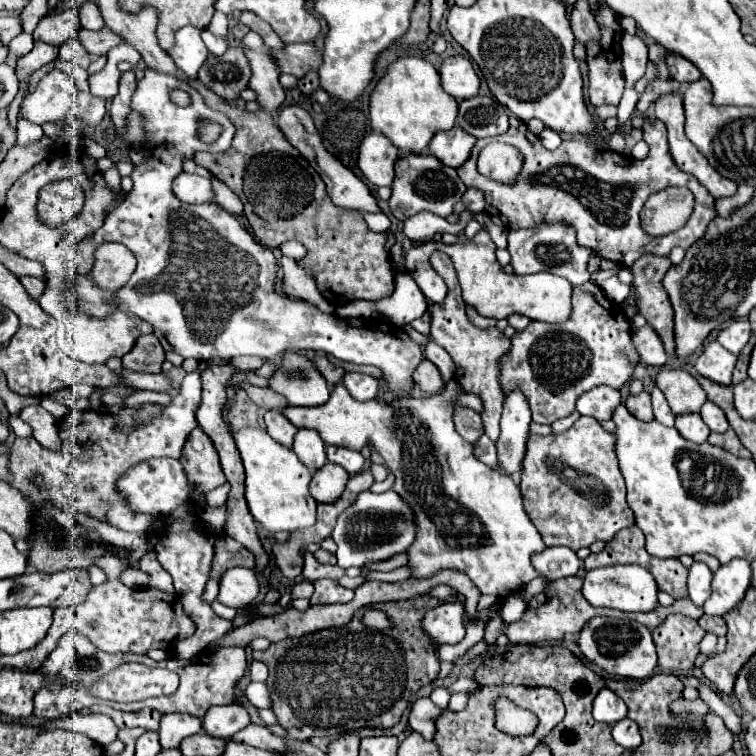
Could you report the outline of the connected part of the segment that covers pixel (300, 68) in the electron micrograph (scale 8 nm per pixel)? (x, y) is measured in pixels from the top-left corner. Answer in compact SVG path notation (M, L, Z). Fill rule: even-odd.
M288 44L284 50L270 50L282 72L304 78L308 72L316 72L322 64L322 54L314 44Z

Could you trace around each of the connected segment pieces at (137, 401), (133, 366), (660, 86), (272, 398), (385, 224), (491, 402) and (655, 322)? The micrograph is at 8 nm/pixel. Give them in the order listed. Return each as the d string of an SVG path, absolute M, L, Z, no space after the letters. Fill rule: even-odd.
M136 392L130 398L124 400L124 406L140 406L140 404L168 404L172 402L170 394L160 394L160 392Z
M148 334L136 340L134 348L122 358L122 364L132 372L160 372L164 358L166 356L160 342L154 338L154 334Z
M652 80L648 82L646 90L640 94L636 110L650 112L650 104L654 104L662 94L674 94L680 90L680 82L676 80Z
M242 382L240 388L246 390L246 394L250 396L252 402L256 402L258 406L262 406L262 408L266 408L266 410L272 410L272 408L282 410L282 408L288 404L282 394L274 392L274 390L268 388L268 386L266 386L266 388L260 388L260 386L254 386L254 384L250 384L250 382Z
M366 212L366 214L362 214L362 216L364 216L364 220L368 222L370 230L374 230L374 232L388 232L388 228L390 228L390 218L388 218L384 212Z
M434 252L430 256L432 268L444 276L444 282L448 286L448 294L442 304L432 304L430 314L432 314L432 332L430 338L440 344L454 360L456 372L454 378L462 386L464 392L480 396L484 410L482 410L482 422L484 422L484 432L486 436L496 442L500 434L500 414L502 414L502 390L498 388L498 358L507 353L511 348L511 339L506 337L498 328L476 328L464 314L464 300L460 294L460 284L456 278L456 270L448 254L444 252Z
M644 254L640 256L634 264L632 264L632 272L634 272L634 290L636 290L636 306L638 312L648 320L648 324L660 334L666 354L668 356L676 356L676 342L674 342L674 310L667 292L665 291L662 281L664 274L670 269L670 260L664 256L654 256L654 254Z

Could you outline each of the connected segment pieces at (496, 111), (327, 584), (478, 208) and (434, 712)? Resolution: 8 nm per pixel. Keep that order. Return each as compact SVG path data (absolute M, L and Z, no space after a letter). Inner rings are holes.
M472 96L458 102L458 126L474 138L492 138L508 130L508 116L490 96Z
M330 578L316 580L314 588L316 588L314 596L310 598L312 604L338 604L338 602L344 604L354 598L354 590L348 590Z
M468 188L468 190L464 192L464 196L462 196L462 202L464 202L464 206L466 206L470 212L474 212L474 214L478 214L478 212L482 212L482 210L486 208L484 194L482 194L482 190L476 190L476 188Z
M418 698L410 710L410 718L408 724L414 732L422 734L422 738L432 740L434 736L434 722L436 718L442 714L444 710L436 708L434 702L430 698Z

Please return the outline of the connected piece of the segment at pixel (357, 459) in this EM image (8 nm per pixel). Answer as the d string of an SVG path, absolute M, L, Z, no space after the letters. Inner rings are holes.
M326 446L326 456L330 462L340 464L350 476L358 474L364 468L364 456L350 448L338 448L338 446Z

